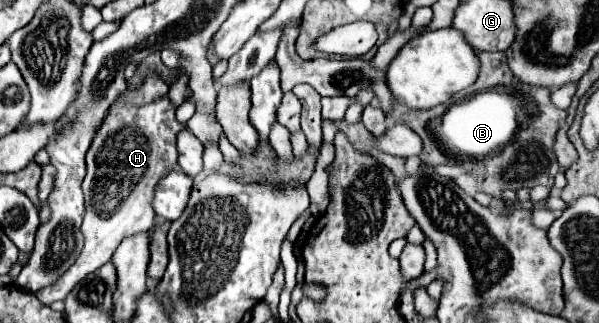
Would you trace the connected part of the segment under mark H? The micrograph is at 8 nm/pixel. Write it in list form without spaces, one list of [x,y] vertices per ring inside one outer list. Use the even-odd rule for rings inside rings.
[[[167,96],[145,106],[115,104],[109,110],[87,152],[87,176],[83,180],[85,218],[81,226],[85,236],[83,252],[51,288],[37,292],[37,298],[43,306],[53,304],[55,300],[65,300],[75,284],[113,258],[123,238],[139,234],[141,230],[149,230],[149,226],[155,224],[157,214],[151,206],[153,192],[159,180],[179,166],[177,134],[183,128],[185,126],[177,122],[175,106]]]

